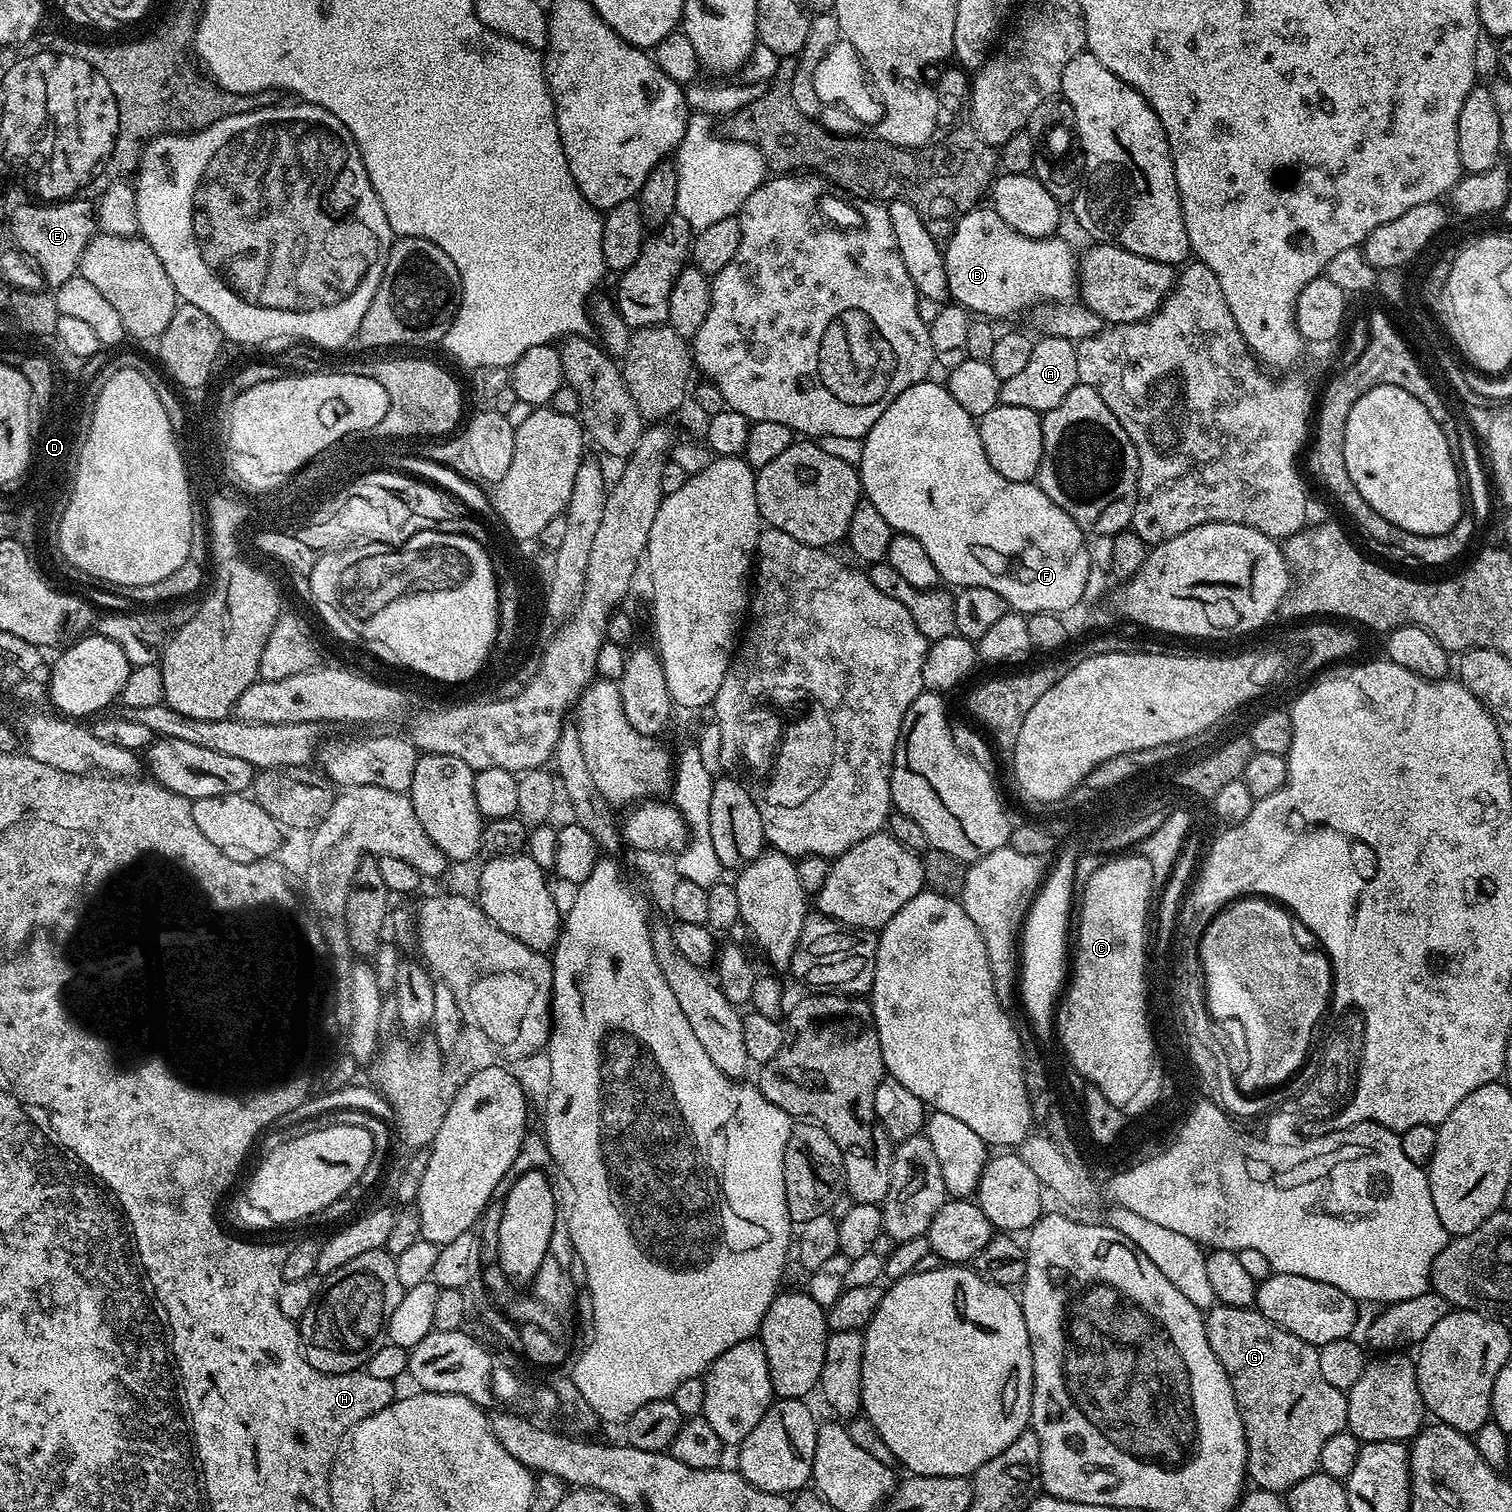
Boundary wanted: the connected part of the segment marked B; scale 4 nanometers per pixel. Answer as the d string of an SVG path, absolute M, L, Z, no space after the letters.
M977 206L971 212L963 213L955 224L956 229L953 230L948 245L945 243L942 248L946 282L949 297L967 308L969 313L1001 322L1007 316L1016 316L1027 308L1032 310L1045 302L1068 302L1077 295L1078 252L1066 241L1056 240L1055 235L1030 238L1026 234L1018 234L1014 226L1002 222L996 209L991 206Z

